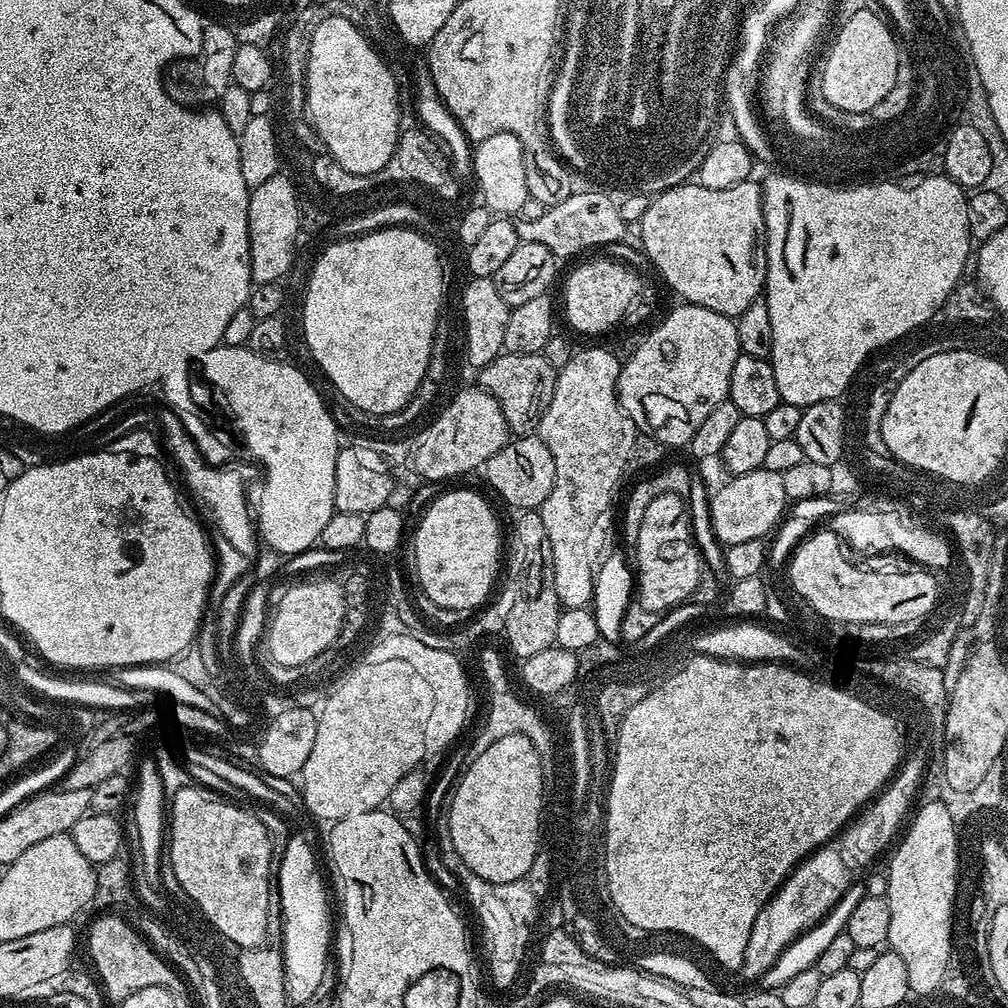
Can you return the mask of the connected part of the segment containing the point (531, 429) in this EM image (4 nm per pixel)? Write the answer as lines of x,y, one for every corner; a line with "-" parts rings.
504,352
479,369
478,384
498,402
508,423
509,433
519,438
533,435
539,429
542,414
546,414
550,398
554,398
557,375
557,369
552,368
548,359
539,352
534,354

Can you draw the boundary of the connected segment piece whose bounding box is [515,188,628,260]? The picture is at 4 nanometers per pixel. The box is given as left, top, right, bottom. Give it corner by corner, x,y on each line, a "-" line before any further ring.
602,188
597,189
598,190
588,190
586,192
580,192
580,190
573,191
573,193
564,200
560,200
558,203
547,207
540,213
538,218
517,221
515,223
516,233
521,243
526,241
538,242
539,245
544,245
550,249
557,258
564,260
564,258
576,256
590,248
602,244
612,244
618,241
623,236
626,227
628,227
627,221
621,214
617,201
614,202
611,196
606,193
609,191

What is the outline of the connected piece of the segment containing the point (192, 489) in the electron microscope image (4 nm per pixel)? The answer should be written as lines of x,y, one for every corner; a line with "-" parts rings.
182,426
179,428
163,428
160,430
160,434
165,439
164,446
169,456
182,469
182,478
185,486
214,524
215,527
213,529
226,540
230,540
233,547
246,558
249,560
255,559
259,555
257,552
260,542
256,537
255,523
253,521
252,523
250,522
252,512
247,499
246,485
244,486
246,476
243,470
234,468
235,466
216,467
209,465
203,459
196,445
190,443

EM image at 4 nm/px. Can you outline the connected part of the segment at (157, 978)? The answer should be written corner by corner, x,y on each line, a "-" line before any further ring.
102,914
98,917
100,918
91,926
88,934
88,950
107,999
120,1004
140,989
154,985
163,987
166,980
163,980
162,972
166,966
155,957
148,941
121,915

